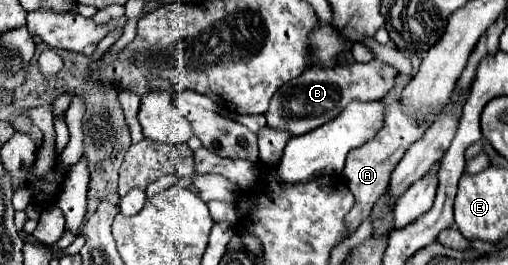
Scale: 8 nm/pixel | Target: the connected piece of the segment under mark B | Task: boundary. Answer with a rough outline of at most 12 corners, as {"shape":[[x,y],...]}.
{"shape":[[379,59],[313,65],[273,95],[267,127],[305,135],[353,101],[379,101],[397,71]]}

